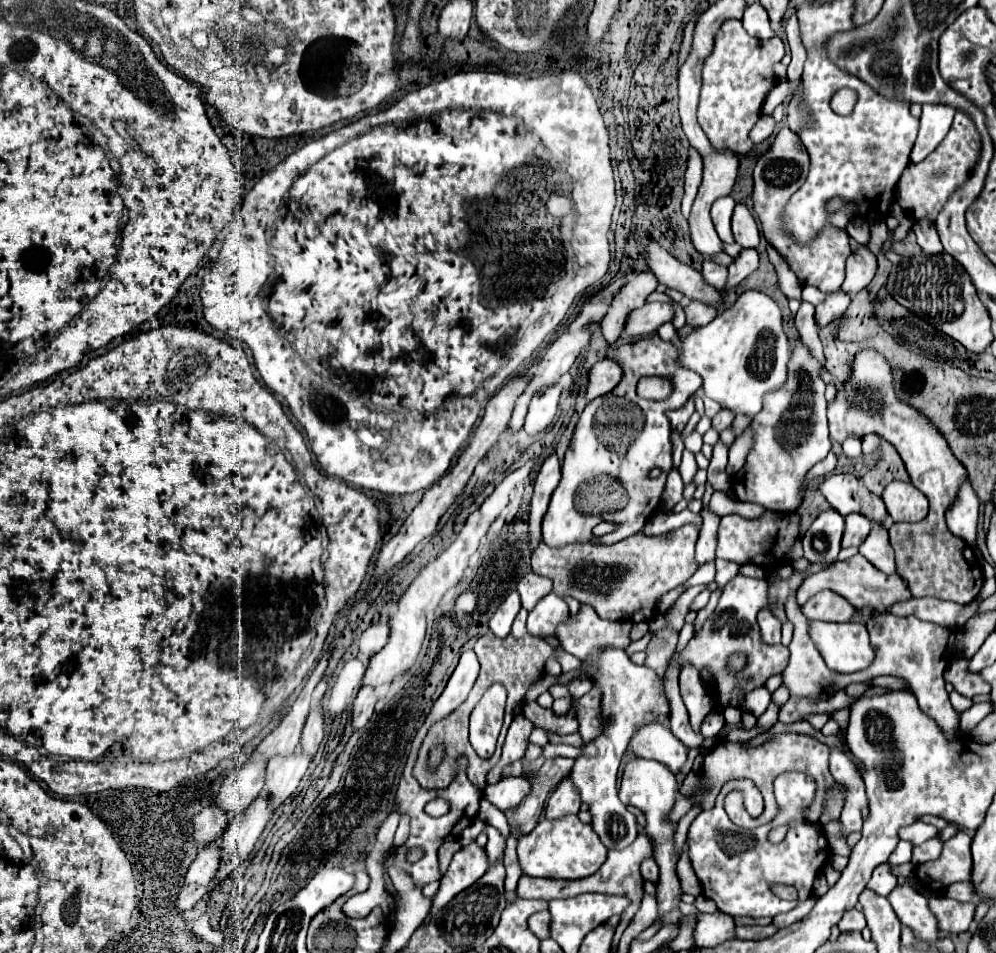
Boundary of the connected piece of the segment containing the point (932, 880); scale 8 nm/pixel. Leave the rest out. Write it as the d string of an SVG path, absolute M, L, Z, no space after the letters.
M959 831L943 843L939 859L915 867L915 877L933 891L941 891L951 883L969 881L971 863L971 837L965 831Z

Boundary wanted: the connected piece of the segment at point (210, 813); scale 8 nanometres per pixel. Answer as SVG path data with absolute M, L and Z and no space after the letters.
M205 807L195 819L193 819L193 837L199 847L207 847L215 843L227 827L227 815L221 813L219 807Z

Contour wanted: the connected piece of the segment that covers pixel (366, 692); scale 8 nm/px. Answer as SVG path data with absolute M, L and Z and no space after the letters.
M361 687L355 701L353 701L353 713L351 713L351 725L353 729L361 729L367 725L367 721L373 715L375 707L375 697L371 687Z

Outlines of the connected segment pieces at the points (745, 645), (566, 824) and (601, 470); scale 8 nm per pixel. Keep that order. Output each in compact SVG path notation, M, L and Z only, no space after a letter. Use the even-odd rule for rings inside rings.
M741 575L731 579L721 591L717 609L711 613L701 633L689 641L687 649L681 655L681 663L691 661L697 669L709 667L713 671L715 689L721 693L721 697L729 697L729 707L735 707L741 695L763 685L771 675L783 673L783 667L787 667L787 661L789 661L787 647L763 645L759 637L759 625L755 617L759 609L767 607L767 589L769 589L769 583L765 579L753 579L753 577L741 577ZM733 653L745 653L747 665L743 667L743 671L737 671L737 673L729 671L727 661Z
M567 815L561 819L539 821L539 825L529 835L519 839L517 857L519 867L527 877L575 880L593 875L605 863L607 851L591 825L583 825L577 815Z
M657 333L647 339L639 339L635 343L619 345L619 347L613 347L607 351L607 359L619 361L619 365L623 369L623 379L619 381L619 385L611 393L587 403L585 411L581 413L581 419L575 427L571 445L569 445L565 459L563 459L561 483L551 497L549 511L543 519L543 541L547 545L563 547L563 545L577 543L583 539L587 541L587 539L591 539L591 529L601 521L611 521L617 525L615 533L607 533L607 537L601 539L605 545L611 545L611 543L627 539L629 535L639 533L643 529L643 525L651 519L651 515L655 513L655 509L661 503L661 493L665 489L665 477L673 467L671 423L669 423L667 411L675 411L675 409L683 407L685 401L701 387L699 373L695 373L691 369L683 369L683 365L679 365L679 361L675 361L675 353L677 353L677 347L671 341L663 341ZM645 375L671 377L673 379L673 395L663 401L641 399L635 393L635 389L637 389L637 381ZM653 467L661 469L661 475L657 479L649 479L649 471Z

